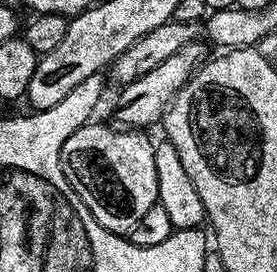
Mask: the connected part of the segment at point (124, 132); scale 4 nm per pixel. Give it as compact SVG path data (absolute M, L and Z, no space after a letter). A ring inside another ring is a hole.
M89 121L62 145L60 164L66 181L78 193L90 213L108 231L127 236L141 217L158 201L158 177L154 173L154 143L143 130L107 127Z

